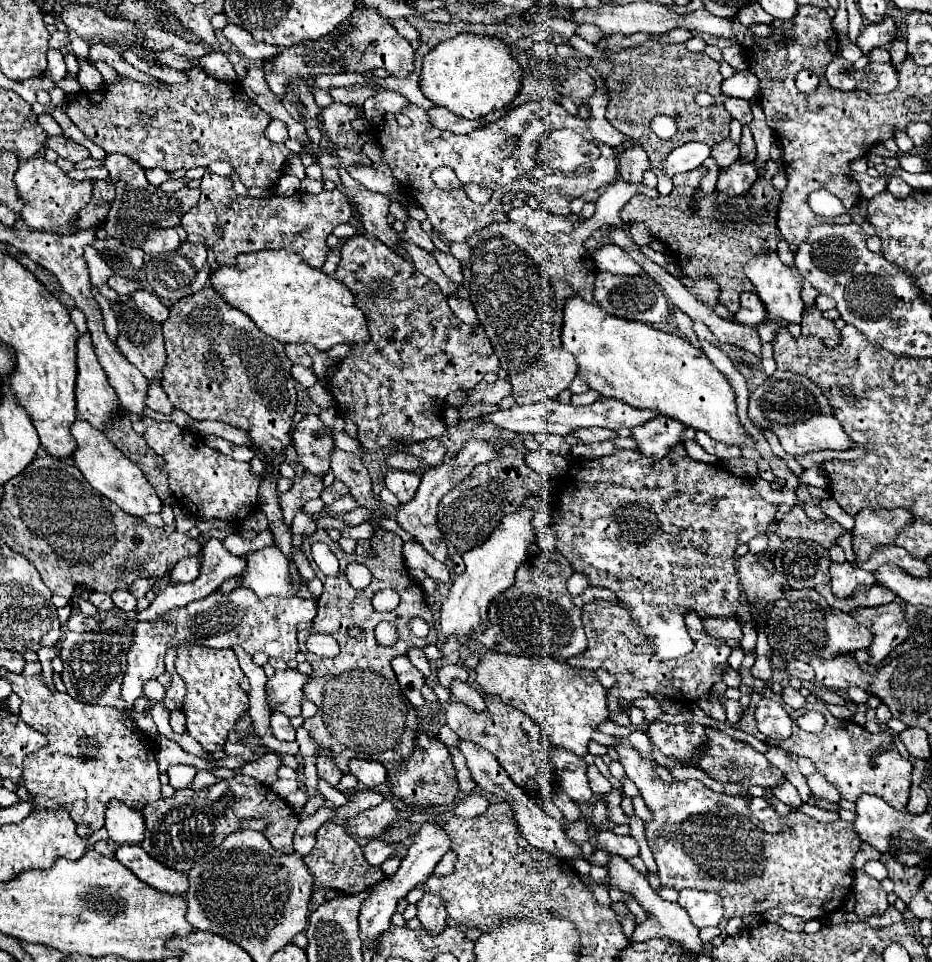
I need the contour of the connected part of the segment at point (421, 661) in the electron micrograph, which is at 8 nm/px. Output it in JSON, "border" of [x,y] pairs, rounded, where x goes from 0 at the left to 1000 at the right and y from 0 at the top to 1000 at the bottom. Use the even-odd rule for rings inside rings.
{"border":[[[441,675],[441,677],[437,679],[437,683],[439,683],[439,687],[443,689],[443,693],[447,693],[447,695],[454,700],[454,704],[456,704],[456,706],[462,702],[460,685],[458,685],[458,681],[454,679],[454,675]]]}

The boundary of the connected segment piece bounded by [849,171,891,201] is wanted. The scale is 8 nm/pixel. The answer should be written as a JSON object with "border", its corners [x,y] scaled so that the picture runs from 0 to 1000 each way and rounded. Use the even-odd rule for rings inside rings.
{"border":[[[913,178],[911,183],[914,186],[920,186],[924,200],[923,204],[926,204],[931,209],[937,207],[941,201],[950,199],[952,196],[952,188],[956,186],[956,182],[952,182],[952,184],[935,184],[930,180],[917,180],[916,178]]]}

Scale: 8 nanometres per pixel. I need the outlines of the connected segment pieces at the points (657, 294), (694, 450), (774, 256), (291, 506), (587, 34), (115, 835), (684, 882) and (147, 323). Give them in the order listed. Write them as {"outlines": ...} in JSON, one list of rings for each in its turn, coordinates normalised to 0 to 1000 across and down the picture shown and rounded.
{"outlines":[[[[641,284],[636,307],[641,317],[645,317],[645,321],[675,334],[688,334],[688,336],[701,338],[711,334],[718,325],[718,315],[709,298],[696,288],[668,288],[668,286],[656,286],[656,284]]],[[[735,458],[733,463],[735,463],[735,469],[739,471],[739,475],[744,475],[746,479],[752,479],[752,481],[771,481],[771,477],[765,475],[765,473],[761,473],[759,469],[754,469],[748,463],[748,458]]],[[[823,261],[823,263],[814,263],[814,265],[806,267],[799,273],[799,286],[810,296],[810,302],[817,309],[817,313],[821,315],[823,327],[827,332],[844,332],[844,336],[859,336],[859,330],[864,323],[864,317],[859,311],[862,288],[853,275],[842,275],[836,269],[834,261]]],[[[325,492],[323,496],[317,496],[317,504],[308,512],[299,515],[304,544],[312,546],[314,537],[325,529],[325,525],[332,519],[342,517],[344,510],[347,510],[347,498],[344,496],[338,496],[334,492]]],[[[621,26],[621,28],[619,28],[619,34],[621,34],[628,43],[638,45],[638,47],[649,38],[649,36],[645,34],[645,30],[641,30],[638,26]]],[[[119,833],[113,845],[113,862],[117,866],[117,872],[128,878],[151,876],[156,851],[151,843],[138,841],[132,833]]],[[[662,766],[662,783],[673,808],[686,818],[694,839],[701,845],[701,853],[692,858],[692,870],[707,901],[705,907],[709,912],[709,920],[722,922],[724,926],[739,922],[771,928],[778,943],[778,953],[771,966],[778,966],[784,953],[821,949],[827,943],[836,943],[847,951],[859,953],[862,957],[883,955],[905,943],[915,920],[915,891],[924,878],[924,872],[920,866],[915,866],[915,856],[902,851],[896,856],[877,856],[874,851],[851,843],[840,866],[821,866],[817,856],[804,845],[804,826],[767,824],[752,812],[722,812],[716,816],[703,804],[703,789],[688,787],[688,783],[675,772],[675,766]]],[[[138,307],[130,309],[130,315],[121,315],[121,323],[128,334],[128,350],[126,350],[126,361],[134,369],[138,377],[143,377],[160,396],[164,396],[164,388],[175,386],[177,381],[177,359],[175,359],[175,346],[173,346],[173,336],[164,334],[160,327],[151,325],[143,311]]]]}

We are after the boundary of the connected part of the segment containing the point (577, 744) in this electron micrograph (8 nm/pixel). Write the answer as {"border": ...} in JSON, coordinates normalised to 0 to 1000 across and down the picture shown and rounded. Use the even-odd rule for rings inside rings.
{"border":[[[520,677],[510,700],[510,708],[518,720],[535,722],[542,731],[568,743],[578,754],[580,764],[587,764],[593,774],[611,779],[621,787],[630,783],[630,772],[641,754],[653,747],[651,718],[638,698],[617,702],[617,693],[604,691],[600,685]]]}

